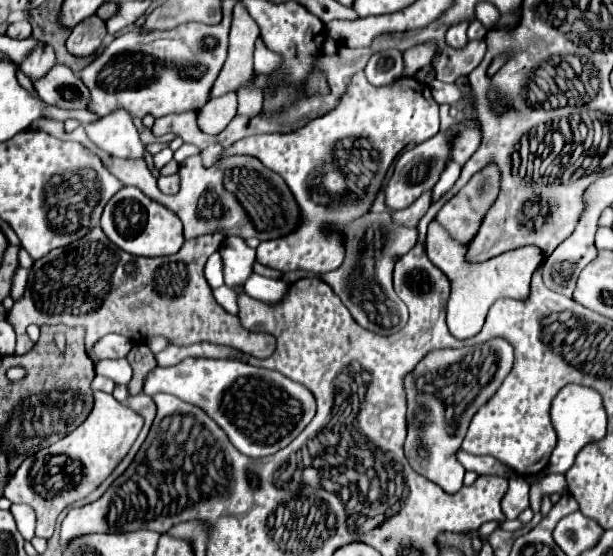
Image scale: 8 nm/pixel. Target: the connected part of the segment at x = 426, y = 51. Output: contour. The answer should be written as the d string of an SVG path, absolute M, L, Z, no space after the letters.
M433 41L407 49L403 53L403 57L405 57L405 75L413 77L421 67L429 65L431 59L433 59L433 55L435 55L435 49L437 49L437 45Z

